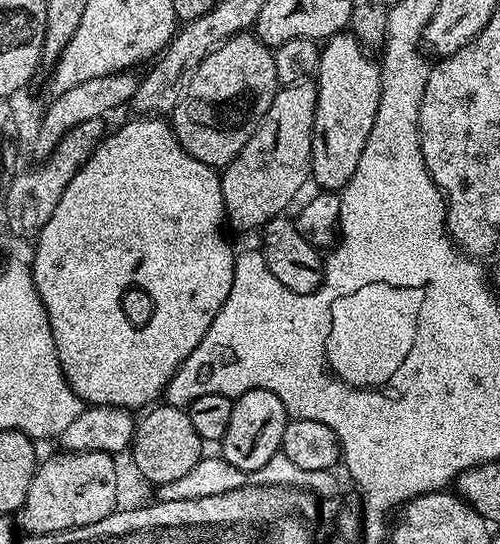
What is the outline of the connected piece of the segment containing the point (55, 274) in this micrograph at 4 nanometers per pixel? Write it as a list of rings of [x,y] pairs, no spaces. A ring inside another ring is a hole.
[[[133,117],[133,118],[134,118],[134,119],[130,119],[130,120],[128,120],[128,121],[127,121],[127,123],[126,123],[126,124],[124,124],[124,125],[123,125],[123,127],[122,127],[122,128],[120,128],[120,129],[119,129],[119,131],[114,131],[114,132],[112,132],[112,133],[111,133],[111,135],[110,135],[110,132],[109,132],[109,134],[107,134],[107,135],[106,135],[106,136],[105,136],[105,138],[103,138],[103,140],[102,140],[102,142],[101,142],[101,143],[99,143],[99,144],[98,144],[98,148],[97,148],[97,149],[96,149],[96,150],[95,150],[95,151],[93,151],[93,153],[92,153],[92,154],[91,154],[91,155],[90,155],[90,156],[89,156],[89,157],[88,157],[88,161],[87,161],[87,162],[86,162],[86,164],[85,164],[85,165],[84,165],[84,166],[82,166],[82,168],[81,168],[81,169],[79,169],[79,170],[78,170],[78,172],[77,172],[77,173],[76,173],[76,177],[72,177],[72,181],[68,181],[68,189],[64,189],[64,197],[60,197],[60,205],[56,205],[56,209],[55,209],[55,211],[53,211],[53,213],[52,213],[52,217],[48,217],[48,225],[44,225],[44,229],[40,229],[40,233],[39,233],[39,234],[38,234],[38,235],[37,235],[37,237],[36,237],[36,242],[35,242],[35,243],[38,243],[38,244],[36,244],[36,245],[35,245],[35,247],[34,247],[34,259],[33,259],[33,258],[32,258],[32,274],[33,274],[33,277],[34,277],[34,284],[35,284],[35,285],[36,285],[36,289],[37,289],[37,290],[38,290],[38,292],[39,292],[39,293],[40,293],[40,297],[41,297],[41,298],[42,298],[42,304],[44,304],[44,306],[46,306],[46,312],[47,312],[47,313],[48,313],[48,321],[49,321],[49,322],[50,322],[50,328],[51,328],[51,329],[52,329],[52,337],[53,337],[53,338],[54,338],[54,340],[55,340],[55,341],[56,341],[56,353],[57,353],[57,354],[58,354],[58,364],[59,364],[59,365],[60,365],[60,366],[62,366],[62,372],[63,372],[63,373],[64,373],[64,377],[65,377],[65,378],[66,378],[66,380],[67,380],[67,381],[68,381],[68,385],[69,385],[69,386],[70,386],[70,388],[71,388],[71,389],[73,389],[73,391],[74,391],[74,392],[76,392],[76,394],[77,394],[77,395],[79,395],[79,397],[80,397],[80,398],[81,398],[81,399],[82,399],[82,401],[83,401],[83,404],[86,404],[86,405],[93,405],[93,406],[96,406],[96,407],[124,407],[124,408],[127,408],[127,409],[135,409],[135,408],[134,408],[134,407],[142,407],[142,408],[141,408],[141,409],[146,409],[146,408],[149,408],[149,407],[150,407],[150,406],[151,406],[151,404],[153,404],[153,403],[154,403],[154,402],[155,402],[155,401],[158,401],[158,400],[161,400],[161,399],[162,399],[162,398],[163,398],[163,395],[164,395],[164,392],[165,392],[165,390],[166,390],[166,387],[167,387],[167,386],[168,386],[168,384],[169,384],[169,383],[170,383],[170,378],[172,378],[172,377],[173,377],[173,375],[174,375],[174,374],[175,374],[175,373],[176,373],[176,372],[177,372],[177,371],[178,371],[178,367],[179,367],[179,365],[180,365],[180,364],[181,364],[181,363],[182,363],[182,362],[184,362],[184,361],[185,361],[185,360],[186,360],[186,359],[187,359],[187,357],[189,357],[189,355],[190,355],[190,354],[191,354],[191,353],[192,353],[192,349],[196,349],[196,345],[200,345],[200,341],[201,341],[201,340],[202,340],[202,338],[203,338],[203,337],[204,337],[204,333],[208,333],[208,325],[212,325],[212,321],[216,321],[216,313],[220,313],[220,309],[221,309],[221,308],[222,308],[222,306],[223,306],[223,305],[224,305],[224,301],[228,301],[228,289],[232,289],[232,273],[233,273],[233,272],[234,272],[234,256],[235,256],[235,254],[236,254],[236,251],[235,251],[235,248],[233,248],[233,249],[232,249],[232,248],[230,248],[230,243],[229,243],[229,241],[228,241],[228,240],[226,240],[226,239],[225,239],[225,237],[224,237],[224,236],[222,236],[222,223],[223,223],[223,227],[224,227],[224,220],[225,220],[225,219],[226,219],[226,202],[225,202],[225,201],[224,201],[224,197],[223,197],[223,196],[222,196],[222,181],[221,181],[221,178],[220,178],[220,175],[219,175],[219,172],[218,172],[218,171],[217,171],[217,170],[215,170],[215,168],[212,168],[212,167],[209,167],[209,166],[208,166],[208,165],[204,165],[204,164],[203,164],[203,163],[201,163],[201,162],[200,162],[200,161],[196,161],[196,157],[192,157],[192,156],[191,156],[191,155],[190,155],[190,154],[189,154],[189,153],[187,153],[187,151],[186,151],[186,150],[185,150],[185,149],[183,149],[183,148],[182,148],[182,146],[181,146],[181,145],[180,145],[180,141],[179,141],[179,140],[178,140],[178,138],[177,138],[177,137],[175,137],[175,135],[174,135],[174,128],[173,128],[173,126],[171,126],[171,124],[170,124],[170,123],[169,123],[169,122],[167,122],[167,120],[166,120],[166,119],[165,119],[165,118],[162,118],[162,117]]]

